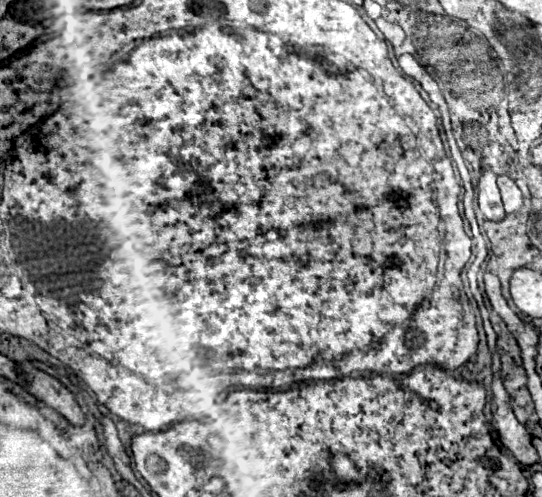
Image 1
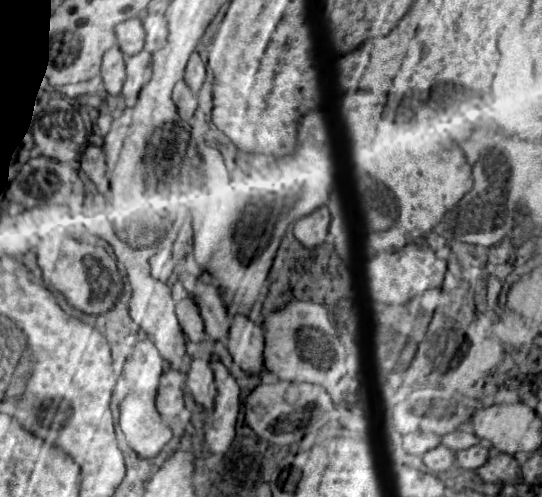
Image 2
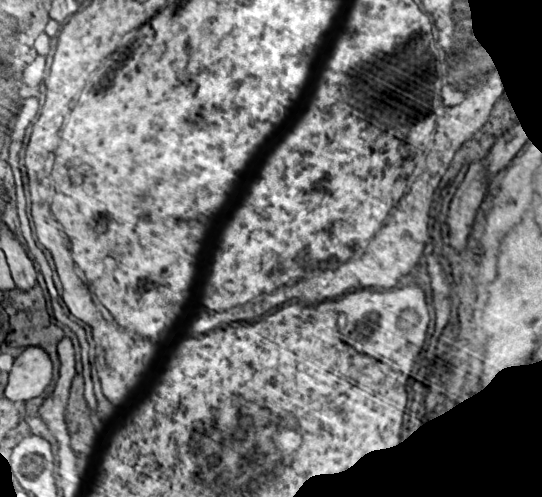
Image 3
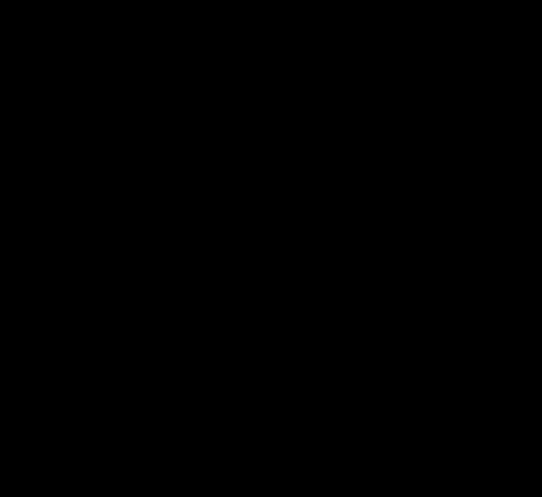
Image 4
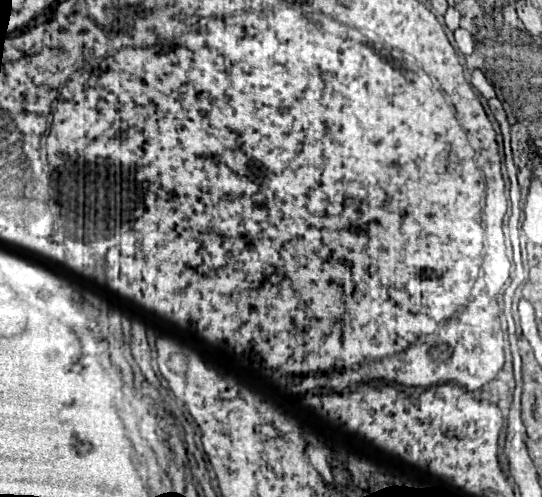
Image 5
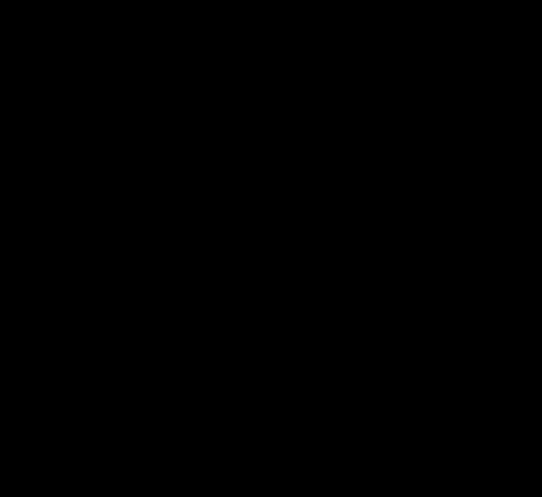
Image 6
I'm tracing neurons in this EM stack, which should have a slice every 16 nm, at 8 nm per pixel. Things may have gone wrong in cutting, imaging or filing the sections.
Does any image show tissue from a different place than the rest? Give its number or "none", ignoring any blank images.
2

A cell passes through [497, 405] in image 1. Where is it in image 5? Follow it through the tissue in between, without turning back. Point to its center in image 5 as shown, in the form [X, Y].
[522, 472]

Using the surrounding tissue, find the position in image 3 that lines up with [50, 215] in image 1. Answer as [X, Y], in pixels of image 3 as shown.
[383, 45]

